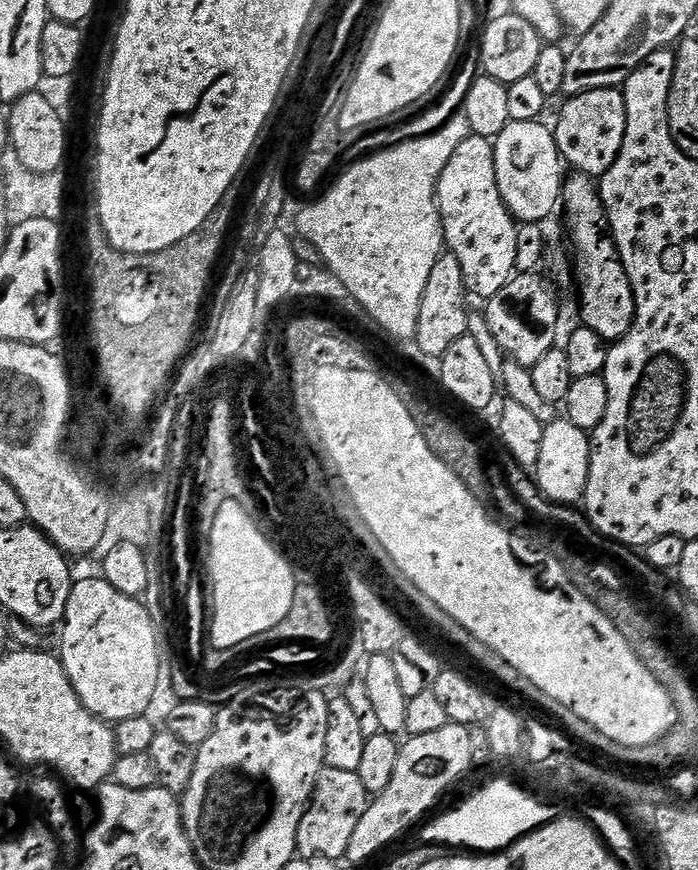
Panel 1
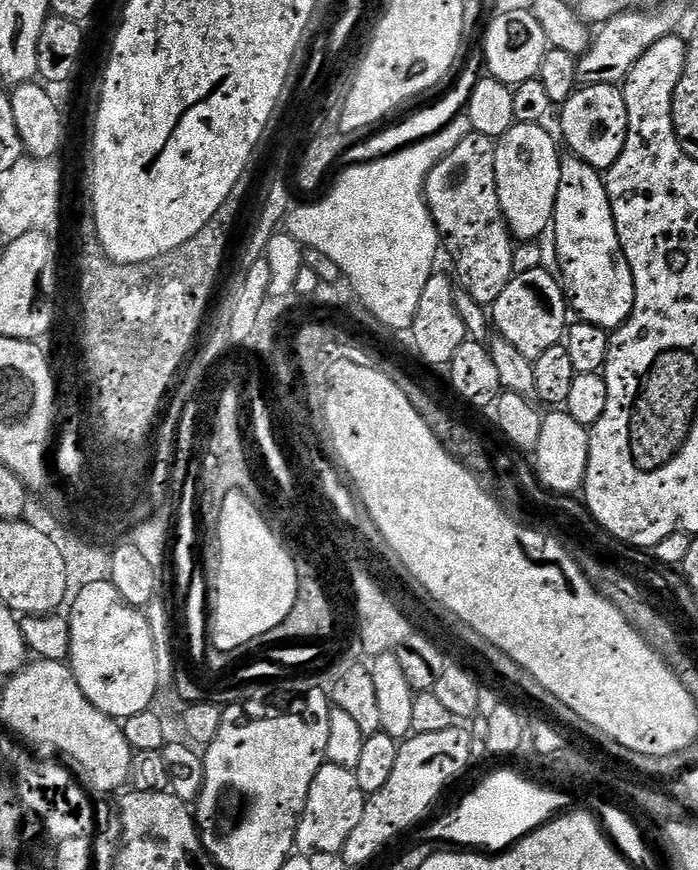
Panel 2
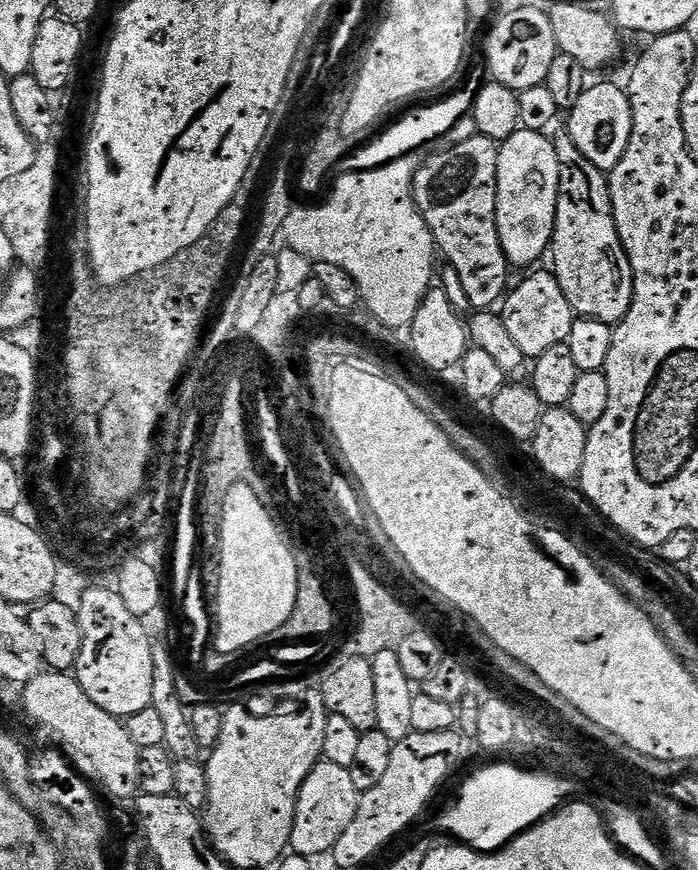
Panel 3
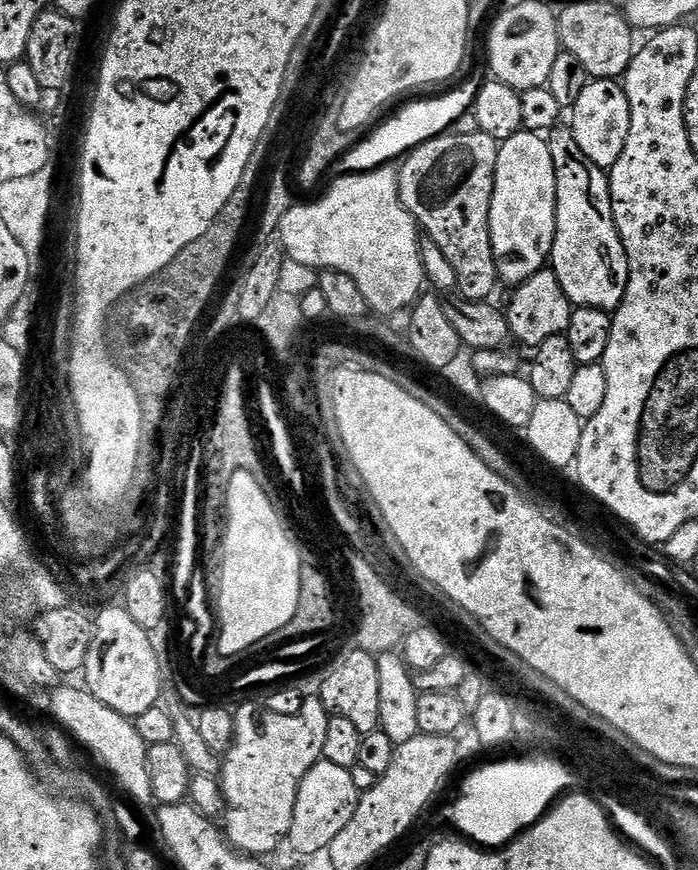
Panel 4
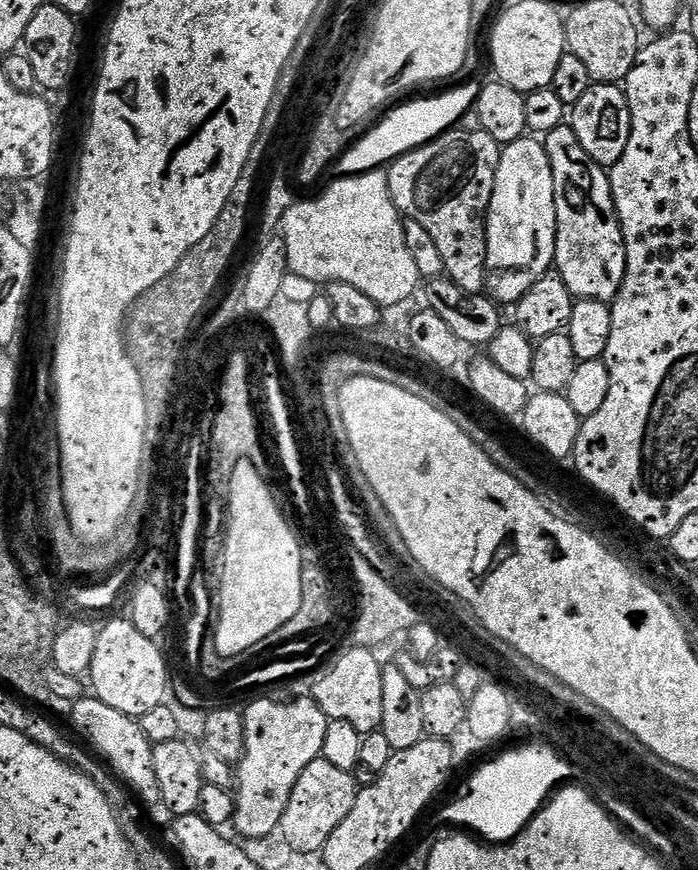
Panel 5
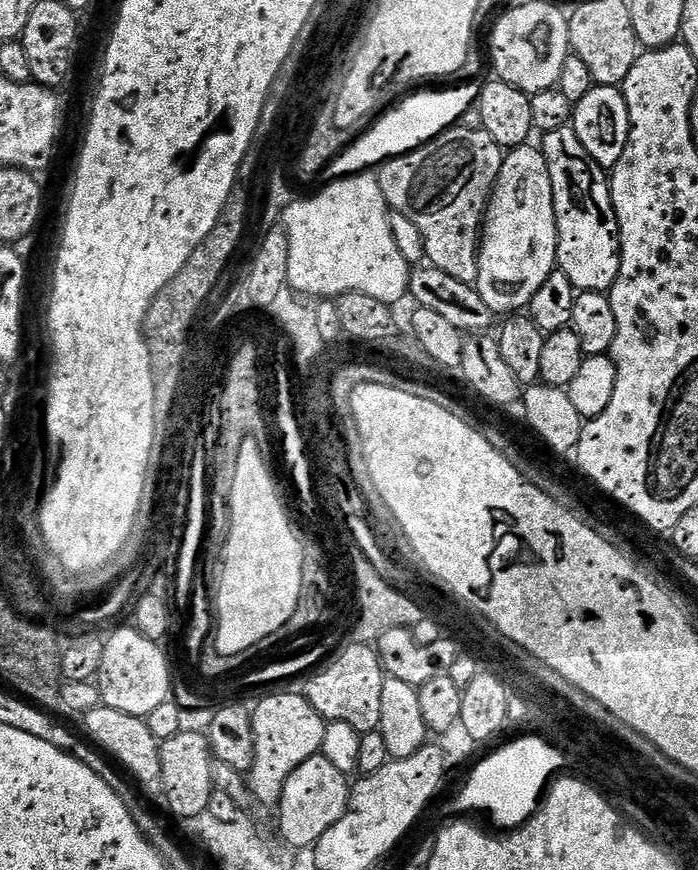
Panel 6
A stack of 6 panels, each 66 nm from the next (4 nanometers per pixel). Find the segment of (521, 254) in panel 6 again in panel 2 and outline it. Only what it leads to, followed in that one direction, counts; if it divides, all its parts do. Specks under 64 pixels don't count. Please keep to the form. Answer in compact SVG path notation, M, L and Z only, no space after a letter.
M513 124L510 131L496 140L496 181L498 202L502 206L508 231L517 241L536 240L552 224L558 198L561 149L556 149L557 137L538 124Z

